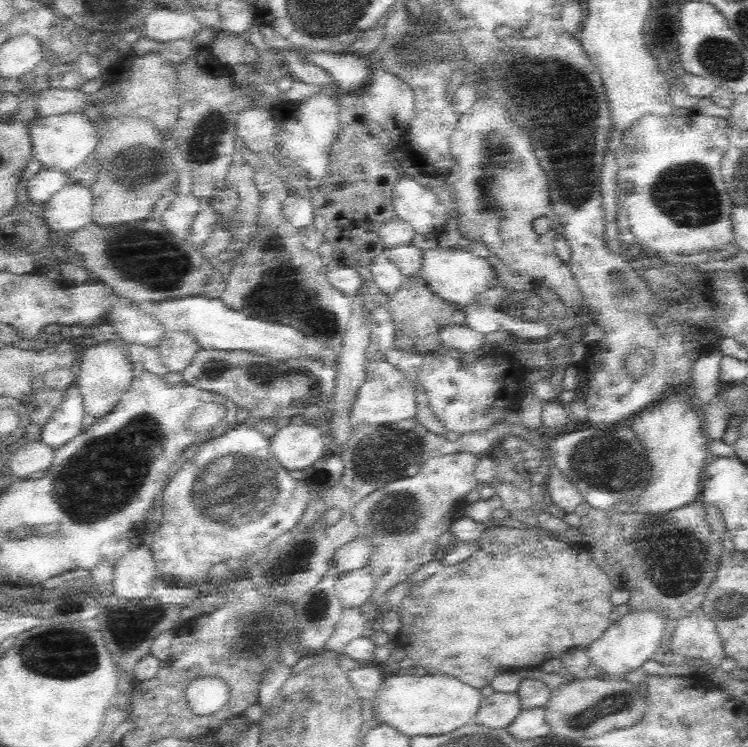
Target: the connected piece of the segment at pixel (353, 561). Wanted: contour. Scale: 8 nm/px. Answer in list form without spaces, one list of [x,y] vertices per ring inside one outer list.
[[[356,538],[350,544],[346,544],[344,548],[336,550],[336,556],[332,558],[332,570],[336,570],[338,574],[362,570],[362,568],[366,568],[366,562],[372,556],[372,552],[374,552],[374,546],[370,540]]]

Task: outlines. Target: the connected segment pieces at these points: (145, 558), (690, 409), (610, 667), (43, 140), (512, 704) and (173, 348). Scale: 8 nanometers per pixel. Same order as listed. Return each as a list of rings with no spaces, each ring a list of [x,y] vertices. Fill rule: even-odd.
[[[142,544],[140,548],[124,554],[114,570],[114,594],[126,600],[140,600],[154,590],[156,580],[160,578],[152,550]]]
[[[688,394],[672,396],[662,404],[654,406],[652,410],[642,412],[638,418],[632,420],[632,430],[640,444],[644,446],[644,456],[650,460],[652,476],[650,484],[638,494],[636,502],[630,504],[630,512],[650,514],[650,516],[664,516],[670,510],[676,510],[684,504],[696,502],[700,496],[700,480],[702,472],[708,464],[710,456],[710,438],[704,430],[704,422],[700,418],[700,410],[694,406]]]
[[[634,612],[622,616],[618,622],[614,622],[598,640],[594,640],[588,648],[588,660],[590,664],[602,672],[604,678],[624,680],[628,672],[634,672],[636,668],[644,666],[644,662],[652,660],[650,656],[660,646],[660,640],[664,636],[664,618],[656,612]]]
[[[78,110],[78,112],[70,112],[62,116],[48,116],[48,118],[36,116],[30,124],[34,160],[40,160],[42,168],[60,170],[66,174],[80,168],[80,164],[84,164],[84,160],[88,160],[88,156],[94,154],[98,138],[100,134],[94,126],[94,120],[86,116],[86,110]]]
[[[494,692],[492,696],[484,698],[480,708],[476,710],[476,724],[482,724],[492,730],[506,730],[514,718],[522,712],[522,702],[516,692]]]
[[[168,332],[158,348],[160,360],[168,368],[170,376],[180,376],[184,368],[188,368],[188,364],[194,360],[198,342],[192,332]]]

